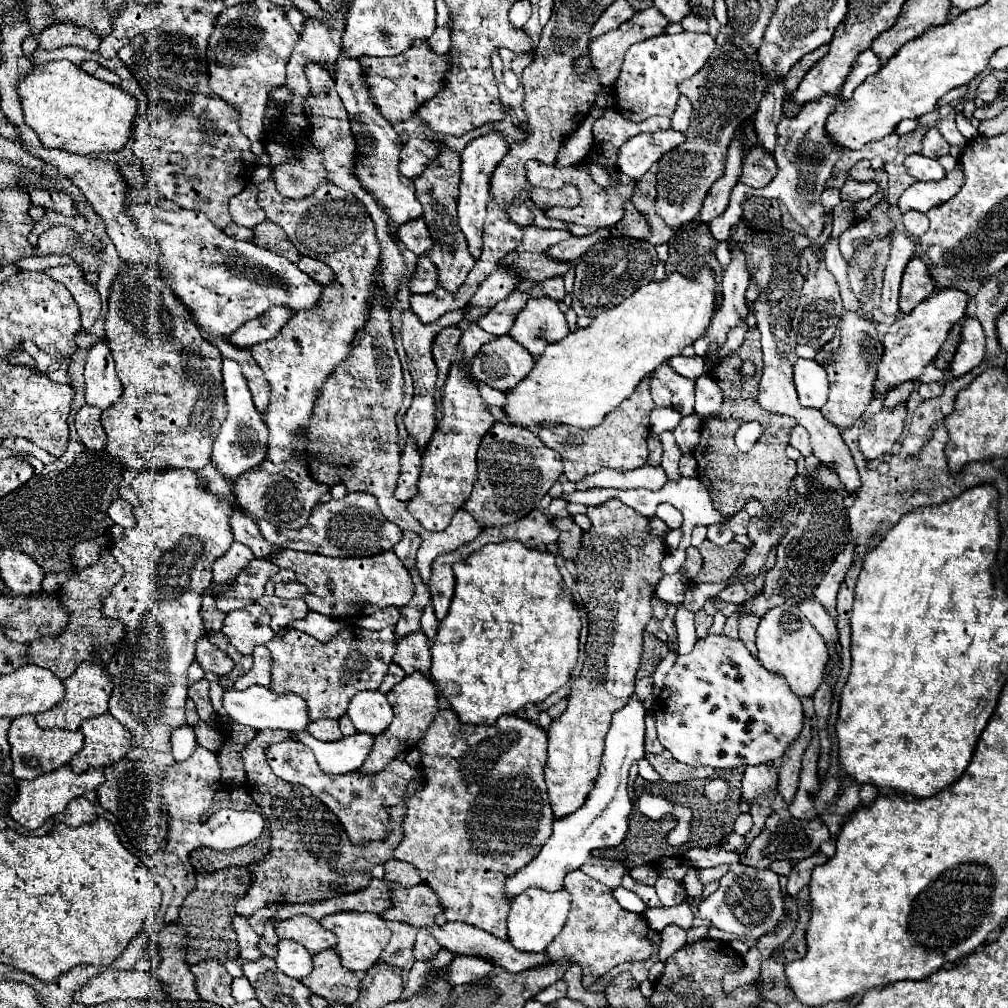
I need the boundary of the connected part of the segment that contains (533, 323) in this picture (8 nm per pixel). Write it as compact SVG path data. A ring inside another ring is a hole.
M532 297L518 313L510 337L526 347L534 357L540 357L546 345L562 341L570 333L564 313L550 297Z

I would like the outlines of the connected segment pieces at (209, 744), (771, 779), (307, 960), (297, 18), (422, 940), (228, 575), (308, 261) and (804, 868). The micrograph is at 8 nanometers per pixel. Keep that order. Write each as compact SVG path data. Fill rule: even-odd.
M198 721L196 727L194 727L194 733L196 733L196 739L198 739L198 745L210 749L210 751L218 751L220 743L222 743L222 735L220 731L216 731L214 727L210 727L208 723L204 721Z
M776 765L746 767L742 779L742 799L752 805L756 797L778 793L778 769Z
M280 941L276 967L290 977L302 979L312 971L312 953L308 953L300 941Z
M286 7L286 17L288 17L288 21L292 23L292 27L300 33L302 31L302 27L304 27L304 17L298 13L298 9L294 9L294 7Z
M426 929L418 931L416 943L414 943L414 959L416 961L432 961L440 949L442 947L434 941L434 937Z
M234 541L228 553L214 561L214 587L222 589L226 583L232 583L234 577L248 565L250 559L254 559L252 549L248 549L248 545Z
M300 257L296 265L300 271L314 277L320 285L328 285L332 281L332 269L328 269L328 265L324 265L322 261L316 261L312 257Z
M822 851L814 853L814 855L808 857L808 859L798 861L798 863L792 867L790 875L788 875L788 883L786 883L786 891L788 891L788 895L790 895L790 897L796 897L796 895L800 893L800 889L802 889L804 885L810 883L812 869L814 869L816 865L824 865L826 861L828 861L828 857L826 857Z

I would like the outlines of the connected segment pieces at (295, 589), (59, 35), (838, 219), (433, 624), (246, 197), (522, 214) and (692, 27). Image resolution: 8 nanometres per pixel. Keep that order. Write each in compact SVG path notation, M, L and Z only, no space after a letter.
M301 583L275 584L275 595L283 599L304 598L307 594L306 586Z
M56 23L46 27L36 35L40 49L58 49L66 45L78 45L88 51L96 51L100 45L100 37L94 35L86 27L78 27L74 23Z
M840 201L834 207L834 225L832 225L832 237L840 237L842 231L850 229L852 225L856 225L856 217L854 217L854 201Z
M432 601L424 607L424 613L422 613L422 631L428 635L430 641L434 641L436 633L438 633L438 619L434 615L434 609L432 609Z
M250 183L240 195L232 197L230 215L236 225L254 229L258 223L262 223L266 219L264 209L256 203L256 193L258 193L258 187L254 183Z
M512 203L508 205L508 213L512 217L512 221L520 227L530 227L534 225L534 213L526 207L526 205L520 205L520 203Z
M694 13L686 15L680 25L682 25L686 31L698 31L698 33L706 33L706 31L708 31L708 23L702 21L702 19L700 19L698 15L694 15Z

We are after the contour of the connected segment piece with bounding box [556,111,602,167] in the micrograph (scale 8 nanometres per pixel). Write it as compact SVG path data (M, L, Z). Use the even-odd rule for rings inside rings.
M590 111L590 115L584 119L584 123L580 125L580 129L576 133L572 133L564 145L560 147L558 153L558 161L556 167L566 167L566 165L574 165L578 161L582 161L582 157L586 157L590 153L592 147L592 123L602 115L602 111Z

